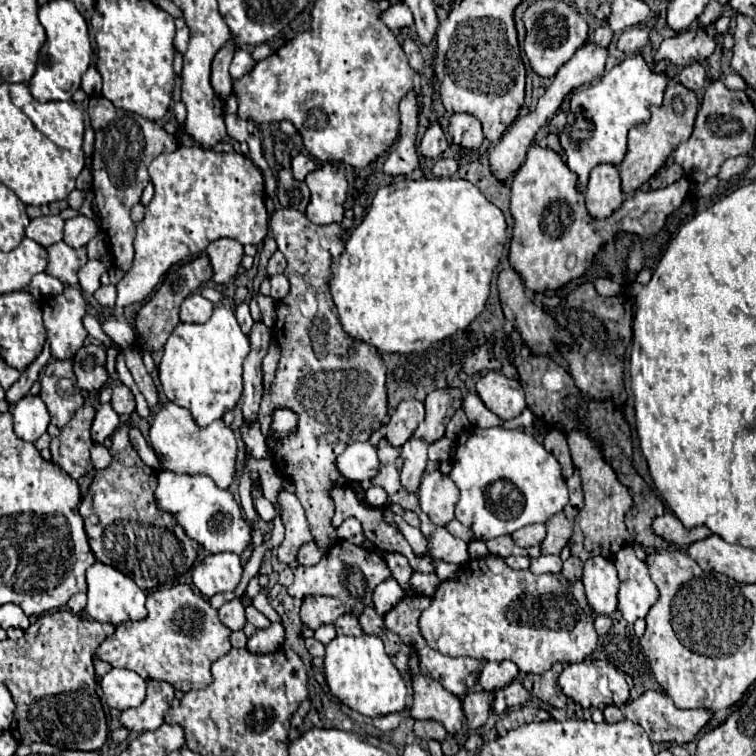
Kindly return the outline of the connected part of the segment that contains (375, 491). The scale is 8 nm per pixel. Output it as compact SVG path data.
M370 487L368 491L366 491L366 501L372 505L372 507L386 507L388 503L386 503L386 493L384 493L384 489L382 487Z

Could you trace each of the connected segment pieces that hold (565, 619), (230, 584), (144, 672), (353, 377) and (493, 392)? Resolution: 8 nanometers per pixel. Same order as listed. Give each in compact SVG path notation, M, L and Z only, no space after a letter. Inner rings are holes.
M488 555L484 559L472 559L468 561L466 565L460 567L458 571L458 577L456 579L448 579L448 581L442 581L440 587L436 589L434 593L434 599L432 599L432 605L428 609L422 611L420 615L420 621L418 621L418 627L420 627L420 633L422 637L426 639L426 643L440 651L442 655L450 655L450 657L462 657L462 655L468 655L468 657L474 657L474 659L484 659L484 661L504 661L504 659L510 659L512 663L518 665L520 673L534 673L534 675L542 675L546 673L554 663L580 663L584 661L588 655L592 655L592 651L596 649L596 643L598 643L598 635L594 631L594 625L592 625L592 609L586 601L586 595L584 595L584 585L582 581L568 581L562 573L546 573L546 575L534 575L530 571L514 571L510 569L502 557L498 555Z
M236 553L206 555L192 571L194 585L202 595L212 597L216 593L234 591L242 579L242 563Z
M184 583L152 591L146 599L146 609L146 619L118 625L114 635L106 637L96 649L96 659L104 659L112 667L132 669L146 681L168 681L180 691L206 689L212 683L210 665L232 649L228 641L232 631L222 625L218 611Z
M278 209L270 215L270 229L278 249L288 261L284 275L290 281L290 293L278 303L278 317L272 333L282 357L276 379L268 395L262 397L258 419L262 433L270 435L272 409L290 407L300 415L298 431L292 437L274 443L272 457L278 473L294 481L296 497L306 511L314 543L326 553L338 543L336 529L332 527L334 501L328 491L346 483L336 469L336 455L354 441L368 441L382 425L382 419L388 413L386 365L374 345L348 337L338 323L338 311L328 283L332 279L330 263L344 253L348 241L348 233L342 225L314 225L296 209Z
M488 371L476 383L476 393L484 405L500 419L514 419L526 409L524 389L518 379L508 379L502 373Z

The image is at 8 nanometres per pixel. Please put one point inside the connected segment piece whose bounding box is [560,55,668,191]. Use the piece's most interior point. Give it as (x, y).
(601, 115)

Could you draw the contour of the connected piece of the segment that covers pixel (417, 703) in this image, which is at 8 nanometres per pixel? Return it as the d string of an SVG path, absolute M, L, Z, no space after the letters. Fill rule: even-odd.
M410 657L412 671L412 701L410 715L412 719L432 719L444 725L450 735L456 735L462 729L462 703L456 695L448 693L438 681L426 677L418 669L418 659Z

